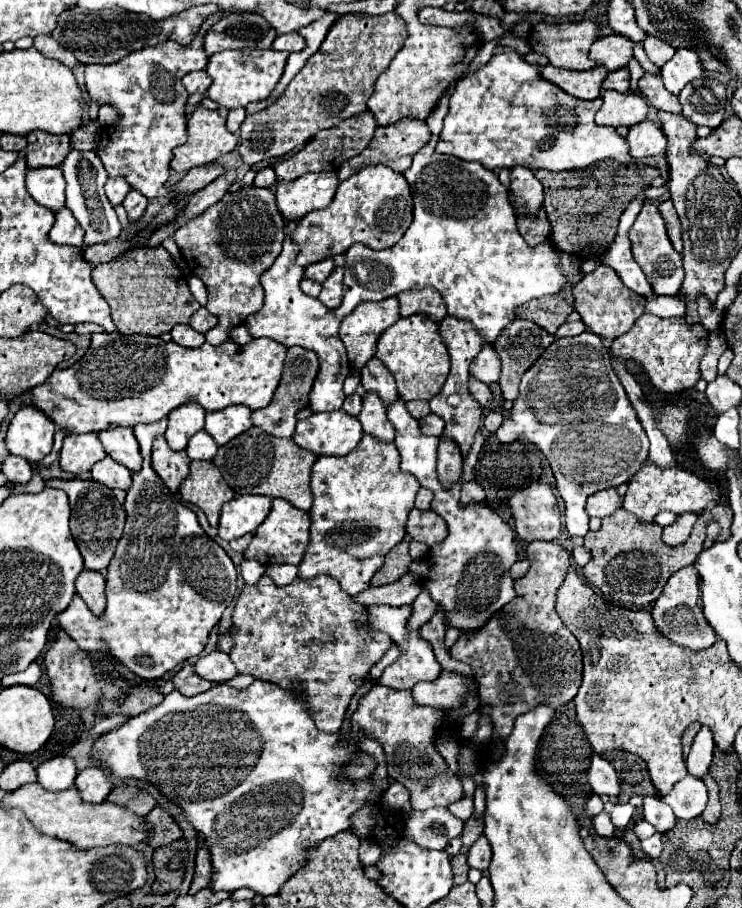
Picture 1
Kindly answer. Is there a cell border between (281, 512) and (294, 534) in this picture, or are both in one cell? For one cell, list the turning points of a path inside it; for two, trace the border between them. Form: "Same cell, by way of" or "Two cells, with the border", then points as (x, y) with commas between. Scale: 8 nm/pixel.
Same cell, by way of (297, 524), (292, 532)

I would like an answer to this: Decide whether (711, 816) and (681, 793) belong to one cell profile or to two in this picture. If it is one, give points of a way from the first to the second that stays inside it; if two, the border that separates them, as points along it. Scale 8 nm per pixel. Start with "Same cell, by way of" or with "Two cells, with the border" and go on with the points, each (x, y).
Two cells, with the border (701, 817), (702, 812), (704, 812), (704, 810), (706, 809), (708, 801), (707, 786), (704, 784), (703, 780)

